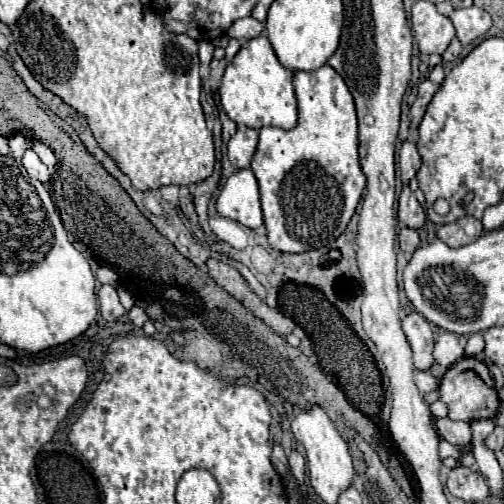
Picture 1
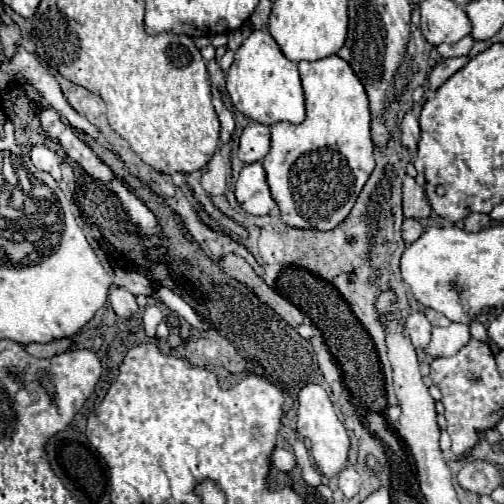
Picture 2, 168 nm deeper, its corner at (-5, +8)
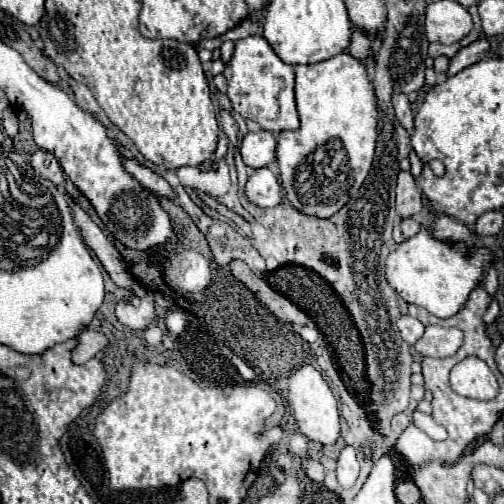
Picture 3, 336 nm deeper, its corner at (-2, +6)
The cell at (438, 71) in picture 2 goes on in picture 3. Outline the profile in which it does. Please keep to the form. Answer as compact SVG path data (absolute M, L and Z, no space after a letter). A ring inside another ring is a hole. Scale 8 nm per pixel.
M480 38L480 40L472 42L470 46L462 48L462 50L452 58L446 76L454 76L454 74L458 74L460 70L464 70L464 68L480 62L480 60L488 54L488 50L490 50L490 42L488 42L486 38Z

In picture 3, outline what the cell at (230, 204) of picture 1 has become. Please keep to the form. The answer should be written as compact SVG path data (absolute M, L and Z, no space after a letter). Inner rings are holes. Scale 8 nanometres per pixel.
M270 168L250 170L250 178L246 182L246 194L250 202L262 208L278 206L282 202L282 186L276 172L272 172Z

